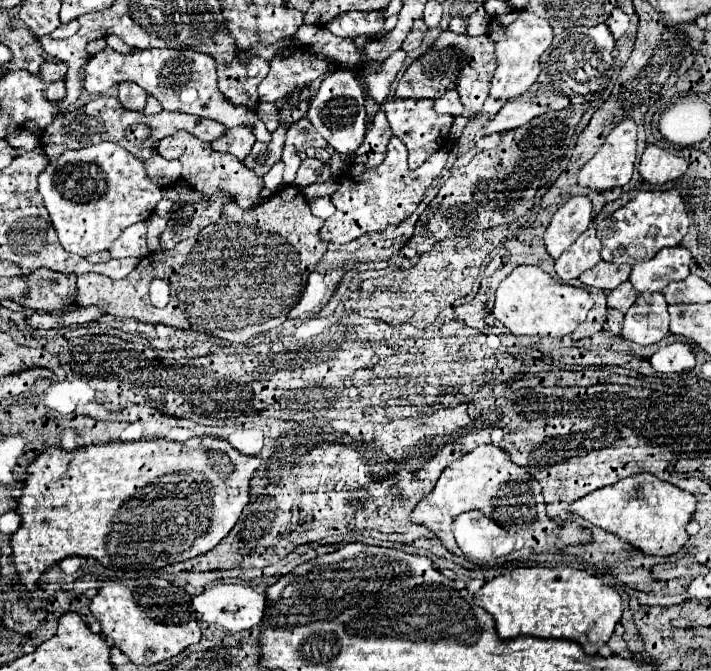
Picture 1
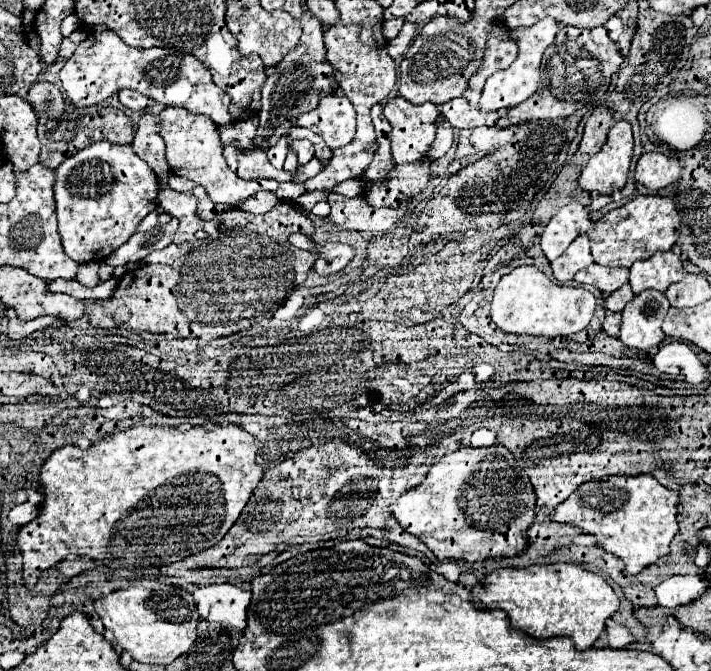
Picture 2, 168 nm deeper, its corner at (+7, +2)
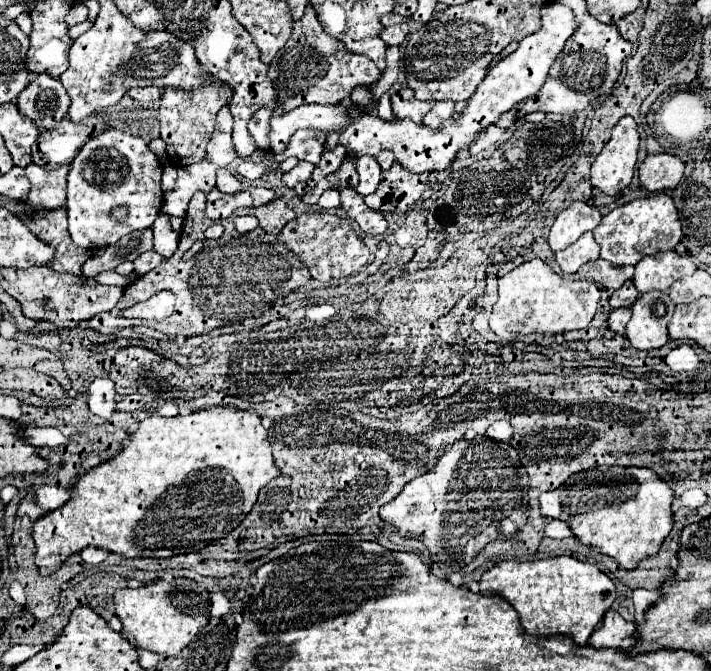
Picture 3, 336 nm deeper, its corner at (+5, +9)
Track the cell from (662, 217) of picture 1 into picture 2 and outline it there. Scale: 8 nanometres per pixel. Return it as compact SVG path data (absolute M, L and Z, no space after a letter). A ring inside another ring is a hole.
M637 196L635 200L597 220L589 228L587 236L591 240L591 254L597 264L631 268L631 264L637 260L647 260L655 252L667 252L673 248L679 236L679 214L671 198Z

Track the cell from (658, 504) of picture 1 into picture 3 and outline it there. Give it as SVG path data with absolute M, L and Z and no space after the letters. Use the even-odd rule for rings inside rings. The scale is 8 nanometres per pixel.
M595 467L581 473L575 473L571 479L567 479L559 489L541 493L541 513L553 519L565 521L575 537L599 553L605 553L621 563L623 569L635 569L641 559L657 555L661 549L665 537L673 529L673 489L667 481L659 479L657 473L651 469L639 469L639 467Z

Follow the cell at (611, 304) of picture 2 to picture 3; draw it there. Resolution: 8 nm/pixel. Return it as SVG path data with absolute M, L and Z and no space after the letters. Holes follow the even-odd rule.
M627 281L623 283L621 289L617 289L611 297L609 297L609 305L613 309L619 309L619 307L631 307L635 303L635 299L639 297L639 291L635 289L633 281Z

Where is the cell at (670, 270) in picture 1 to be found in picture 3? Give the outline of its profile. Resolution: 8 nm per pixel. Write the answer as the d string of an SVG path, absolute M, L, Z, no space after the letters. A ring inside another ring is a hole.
M675 251L647 255L635 265L633 283L639 293L647 293L653 289L667 291L673 285L673 281L685 275L685 263L687 261Z

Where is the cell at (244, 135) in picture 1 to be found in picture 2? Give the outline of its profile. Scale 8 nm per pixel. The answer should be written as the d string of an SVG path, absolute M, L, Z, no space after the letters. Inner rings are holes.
M225 146L223 150L225 160L229 164L229 168L245 180L255 180L255 178L275 178L279 182L289 182L293 180L295 172L285 172L285 170L277 170L269 164L265 152L255 150L253 154L241 154L239 150L233 150L233 146Z

